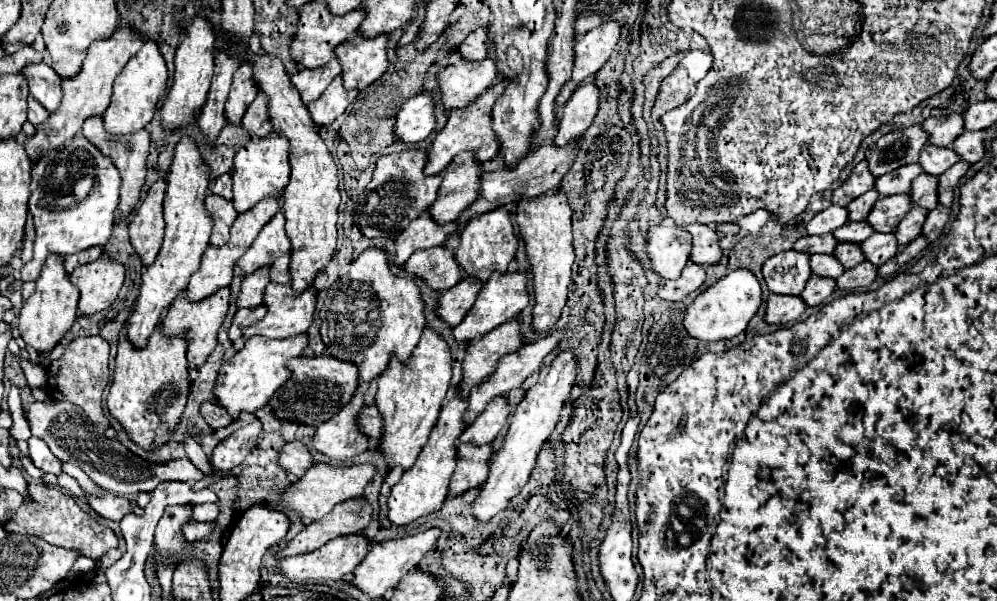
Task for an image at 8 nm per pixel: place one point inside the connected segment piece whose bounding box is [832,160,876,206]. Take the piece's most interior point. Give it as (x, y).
(860, 181)

